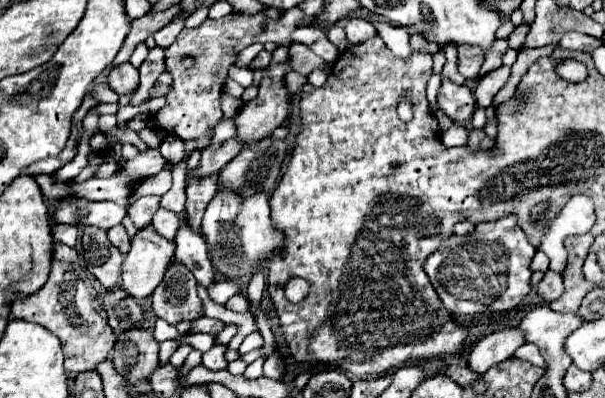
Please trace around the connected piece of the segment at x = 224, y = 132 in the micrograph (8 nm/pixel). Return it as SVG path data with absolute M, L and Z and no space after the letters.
M224 120L224 122L220 122L220 124L214 128L214 134L212 134L210 144L214 144L214 142L222 142L222 140L232 138L232 136L234 136L234 132L236 132L236 128L234 128L232 124L234 124L232 120Z

